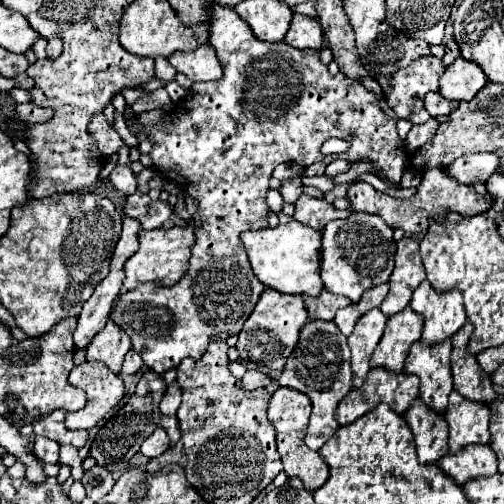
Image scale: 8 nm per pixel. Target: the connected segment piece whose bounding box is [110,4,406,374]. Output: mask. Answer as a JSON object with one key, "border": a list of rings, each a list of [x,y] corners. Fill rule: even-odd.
{"border":[[[214,4],[210,10],[210,44],[220,58],[224,76],[214,82],[192,84],[188,96],[178,108],[148,130],[154,168],[166,180],[176,180],[178,186],[198,202],[198,210],[192,218],[196,242],[192,246],[190,266],[174,286],[140,284],[132,292],[120,294],[110,312],[110,320],[130,336],[132,348],[156,374],[176,368],[188,356],[200,360],[214,338],[226,340],[228,336],[238,334],[252,314],[266,286],[252,274],[246,250],[240,242],[240,232],[268,226],[266,216],[270,208],[266,192],[270,190],[270,178],[278,164],[294,162],[306,168],[314,162],[328,164],[336,158],[348,162],[366,158],[378,164],[390,182],[398,184],[406,162],[406,150],[396,132],[396,120],[380,110],[376,96],[358,80],[352,80],[342,72],[330,76],[320,62],[320,54],[314,50],[296,50],[284,42],[260,42],[252,30],[248,30],[246,22],[226,6]],[[328,138],[342,138],[350,146],[340,156],[324,156],[320,146]]]}

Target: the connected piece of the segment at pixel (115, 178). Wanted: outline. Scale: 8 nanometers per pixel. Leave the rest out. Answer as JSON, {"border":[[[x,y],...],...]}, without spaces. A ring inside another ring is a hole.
{"border":[[[120,164],[112,170],[112,174],[108,176],[108,180],[112,182],[112,186],[116,190],[120,190],[122,194],[132,194],[136,190],[136,176],[130,170],[128,164]]]}

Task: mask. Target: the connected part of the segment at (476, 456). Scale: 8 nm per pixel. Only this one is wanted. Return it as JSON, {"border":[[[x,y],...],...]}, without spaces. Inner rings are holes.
{"border":[[[468,446],[456,454],[444,456],[438,466],[444,474],[448,474],[458,486],[472,478],[492,476],[498,472],[496,454],[490,446]]]}

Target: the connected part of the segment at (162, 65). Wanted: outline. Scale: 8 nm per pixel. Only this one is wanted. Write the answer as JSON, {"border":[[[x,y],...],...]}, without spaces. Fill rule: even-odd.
{"border":[[[156,58],[156,78],[168,84],[170,80],[174,80],[174,76],[176,76],[176,70],[170,66],[170,62],[166,58]]]}

